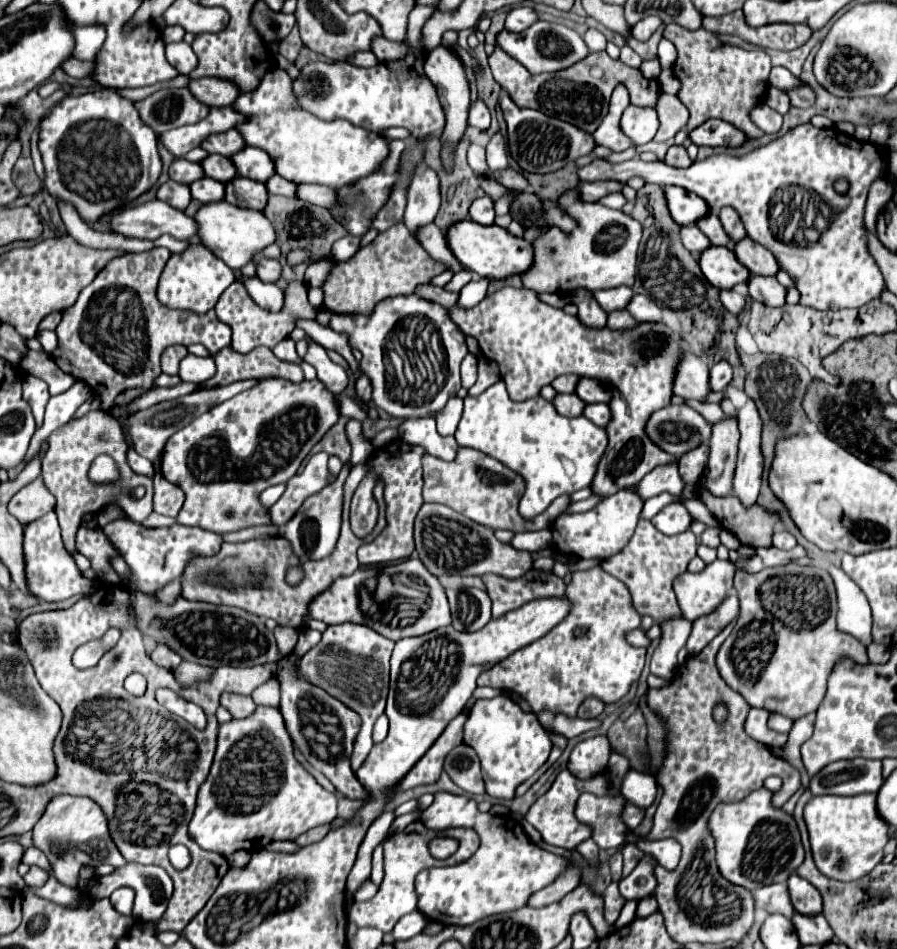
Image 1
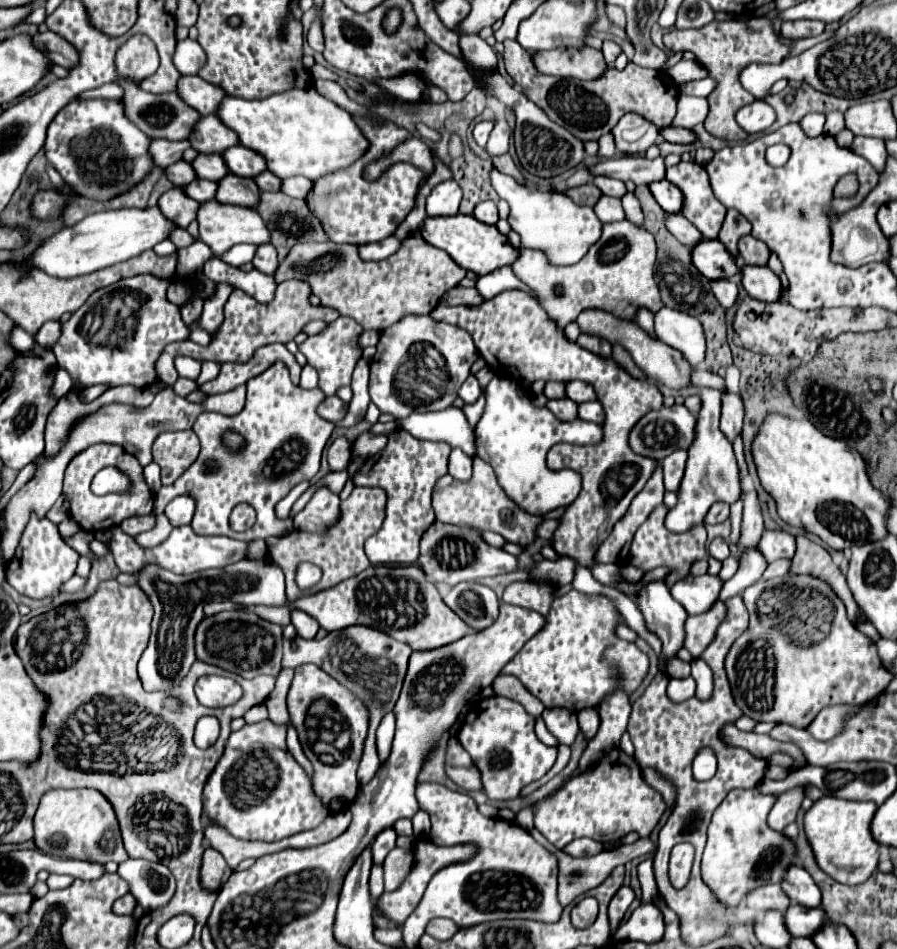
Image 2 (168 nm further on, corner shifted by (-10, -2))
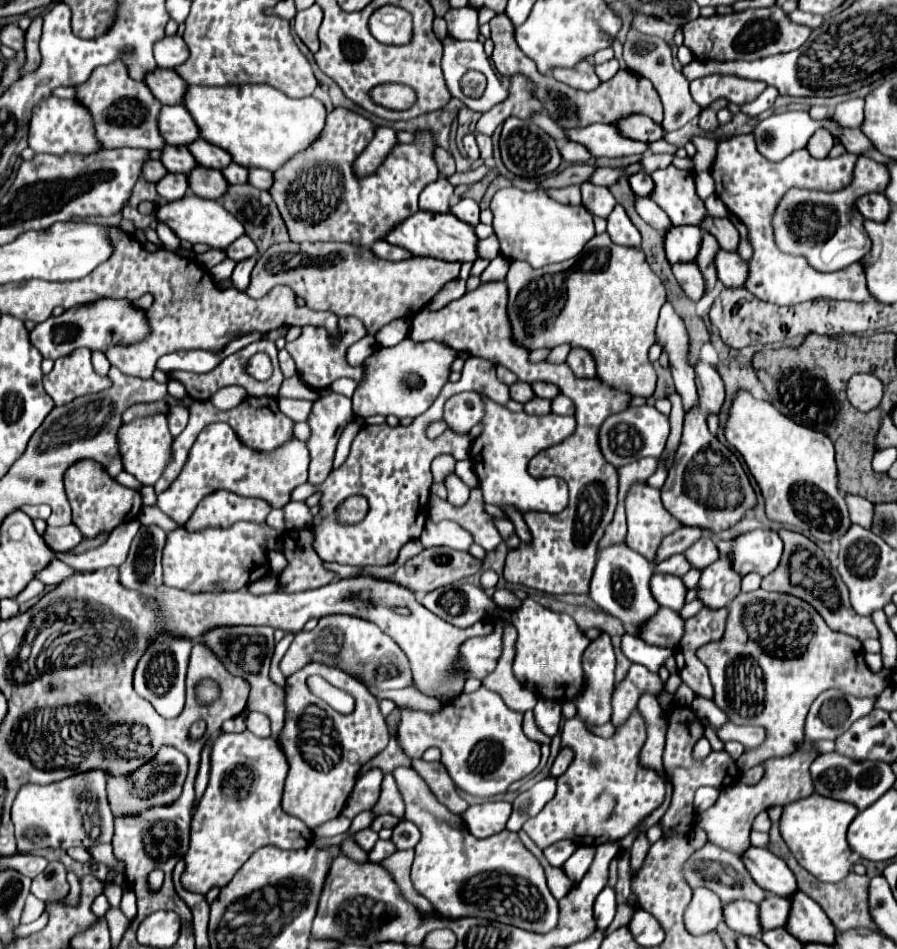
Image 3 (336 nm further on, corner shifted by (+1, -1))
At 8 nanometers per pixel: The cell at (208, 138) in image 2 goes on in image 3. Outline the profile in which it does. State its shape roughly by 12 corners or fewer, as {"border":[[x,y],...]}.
{"border":[[164,105],[158,129],[170,145],[198,139],[198,127],[182,105]]}

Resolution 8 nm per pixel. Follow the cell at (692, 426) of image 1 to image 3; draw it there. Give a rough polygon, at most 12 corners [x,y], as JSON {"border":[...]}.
{"border":[[652,405],[610,415],[598,431],[604,459],[622,467],[660,457],[670,421]]}

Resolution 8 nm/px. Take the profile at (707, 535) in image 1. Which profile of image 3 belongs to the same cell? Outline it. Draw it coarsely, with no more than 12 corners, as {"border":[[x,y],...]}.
{"border":[[702,535],[684,557],[694,569],[706,569],[718,559],[710,535]]}

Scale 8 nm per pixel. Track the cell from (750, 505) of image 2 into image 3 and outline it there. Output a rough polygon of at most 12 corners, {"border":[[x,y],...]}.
{"border":[[720,557],[702,571],[696,597],[722,609],[740,593],[740,577]]}

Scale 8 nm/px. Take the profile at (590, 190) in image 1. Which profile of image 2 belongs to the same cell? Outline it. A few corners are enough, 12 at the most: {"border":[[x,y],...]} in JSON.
{"border":[[595,184],[565,190],[573,202],[591,208],[603,196]]}

